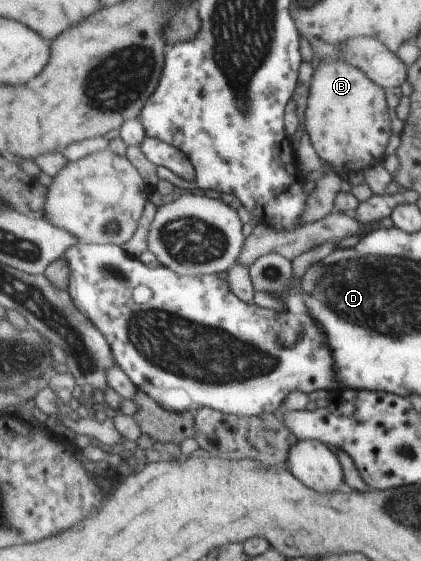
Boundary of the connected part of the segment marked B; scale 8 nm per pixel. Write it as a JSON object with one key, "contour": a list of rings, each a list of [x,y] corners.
{"contour":[[[327,59],[314,67],[304,123],[312,147],[323,163],[343,173],[382,163],[393,135],[385,91],[353,64]]]}

